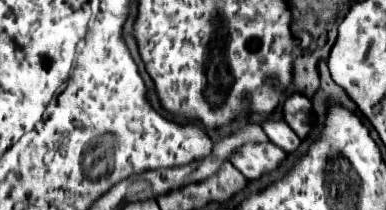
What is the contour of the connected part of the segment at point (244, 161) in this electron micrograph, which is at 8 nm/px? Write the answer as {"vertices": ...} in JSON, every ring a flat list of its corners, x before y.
{"vertices":[[246,144,236,154,230,156,230,162,248,178,258,180,264,174,270,174,276,170,282,160,286,158,286,152,280,150,276,144]]}

